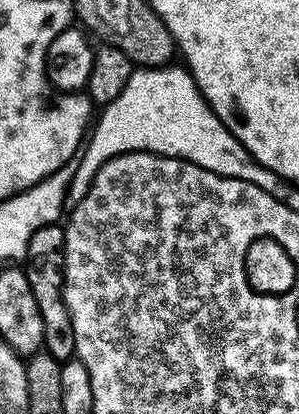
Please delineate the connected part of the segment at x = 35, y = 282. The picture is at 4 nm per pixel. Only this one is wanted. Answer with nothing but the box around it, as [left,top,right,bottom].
[22,223,76,363]

